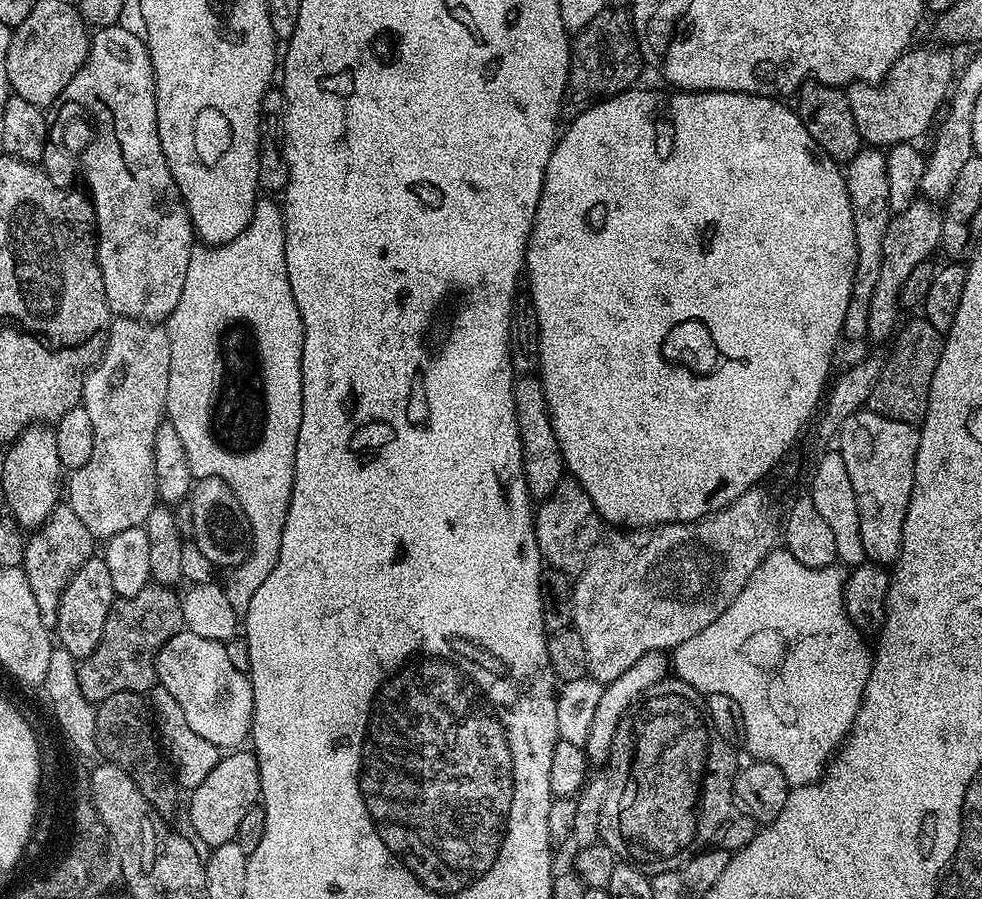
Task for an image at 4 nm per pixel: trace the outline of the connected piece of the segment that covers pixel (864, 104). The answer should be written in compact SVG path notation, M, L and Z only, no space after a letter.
M909 47L907 52L903 52L879 84L857 82L847 85L850 110L865 145L891 146L919 141L919 136L928 127L929 131L941 115L954 83L952 56L947 47L916 47Z

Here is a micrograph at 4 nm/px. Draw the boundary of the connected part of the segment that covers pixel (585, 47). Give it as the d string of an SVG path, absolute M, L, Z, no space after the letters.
M610 2L607 6L601 10L598 14L594 14L594 18L590 24L587 24L585 28L580 29L575 33L574 39L571 41L572 45L572 70L568 73L568 90L567 95L570 97L570 104L573 104L573 109L583 110L592 107L595 100L608 100L611 96L616 96L620 92L627 92L629 88L633 87L634 82L640 76L640 64L642 65L642 57L640 55L640 41L636 39L636 28L632 24L632 10L627 3L616 4L616 2Z

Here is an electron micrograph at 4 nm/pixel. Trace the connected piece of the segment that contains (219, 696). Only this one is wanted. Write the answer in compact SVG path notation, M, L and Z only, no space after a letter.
M181 630L160 647L156 655L156 679L182 706L190 730L221 750L236 750L249 739L254 714L254 694L248 673L230 662L219 640L198 638L198 634Z

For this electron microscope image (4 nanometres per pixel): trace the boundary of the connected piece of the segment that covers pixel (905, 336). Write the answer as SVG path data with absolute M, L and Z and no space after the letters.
M923 318L912 320L903 328L904 325L895 333L892 353L887 353L884 369L880 371L867 407L891 420L919 425L928 409L930 382L944 349L944 336Z

